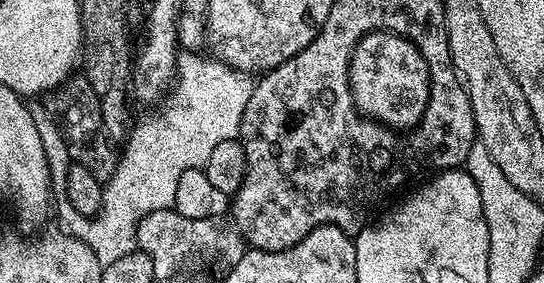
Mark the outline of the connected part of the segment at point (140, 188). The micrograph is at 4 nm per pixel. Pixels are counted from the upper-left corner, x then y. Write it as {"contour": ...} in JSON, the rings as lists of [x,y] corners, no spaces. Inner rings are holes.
{"contour":[[[178,50],[177,78],[164,104],[165,115],[132,128],[124,144],[125,152],[122,155],[120,152],[113,175],[104,184],[100,215],[90,217],[68,213],[59,219],[60,228],[88,245],[102,266],[114,264],[138,248],[138,221],[152,211],[172,208],[175,185],[179,185],[179,177],[183,177],[187,169],[204,168],[215,145],[240,136],[243,113],[253,92],[254,80],[250,72],[239,71],[228,63],[204,63],[197,58],[201,57],[194,52]]]}

